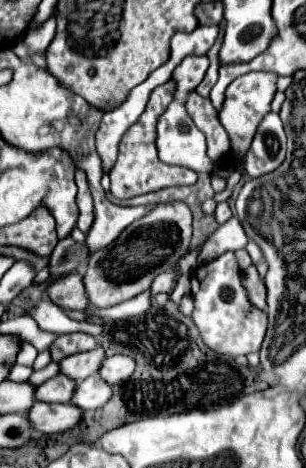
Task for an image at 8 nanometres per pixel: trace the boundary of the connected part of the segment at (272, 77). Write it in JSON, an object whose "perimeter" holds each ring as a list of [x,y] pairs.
{"perimeter":[[[264,71],[246,73],[246,75],[234,79],[226,89],[226,99],[224,99],[224,105],[220,111],[220,123],[224,125],[224,129],[228,131],[228,135],[232,139],[229,155],[234,157],[232,158],[234,160],[228,158],[228,164],[241,173],[243,173],[245,154],[256,133],[256,125],[260,125],[260,121],[264,119],[264,113],[270,113],[270,103],[276,93],[276,81],[278,81],[278,73],[264,73]]]}

